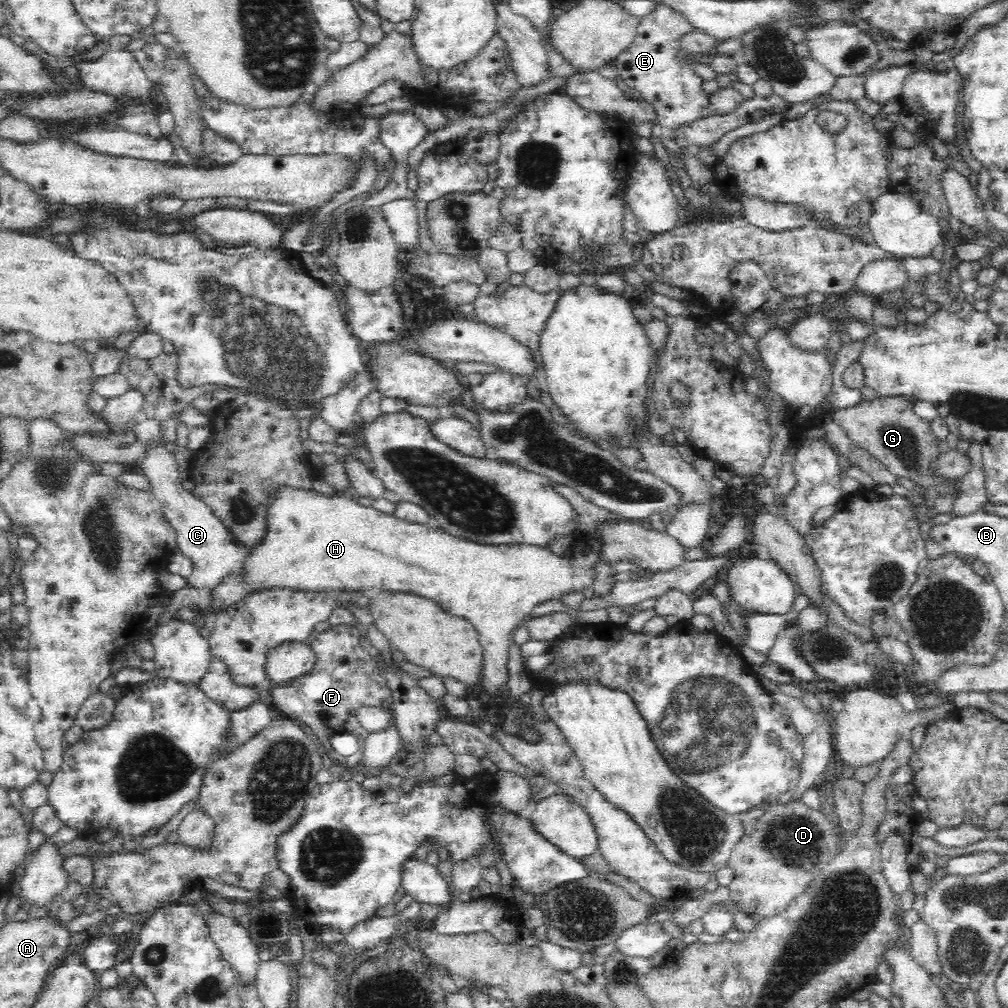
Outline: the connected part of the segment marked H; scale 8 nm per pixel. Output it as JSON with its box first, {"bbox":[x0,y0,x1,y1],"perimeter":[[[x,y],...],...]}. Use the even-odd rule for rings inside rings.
{"bbox":[212,490,601,695],"perimeter":[[[280,490],[276,502],[268,508],[268,534],[262,545],[252,550],[248,558],[248,575],[244,580],[228,578],[212,592],[212,608],[222,605],[240,606],[243,596],[272,586],[290,587],[292,590],[338,591],[340,589],[369,590],[374,593],[414,593],[437,602],[454,616],[464,617],[475,625],[485,649],[485,678],[482,686],[490,694],[505,695],[508,672],[506,670],[509,636],[524,624],[529,613],[539,603],[559,599],[566,590],[582,590],[592,586],[587,568],[600,556],[601,544],[586,540],[575,547],[571,557],[560,557],[552,552],[528,545],[512,544],[488,546],[476,544],[448,534],[443,529],[412,524],[394,515],[385,515],[349,500],[343,494],[326,496],[316,491]]]}

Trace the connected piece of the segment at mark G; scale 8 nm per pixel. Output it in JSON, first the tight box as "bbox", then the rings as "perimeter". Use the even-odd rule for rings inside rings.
{"bbox":[831,395,959,500],"perimeter":[[[877,395],[872,400],[861,400],[855,406],[832,410],[831,417],[835,423],[843,428],[849,438],[880,460],[894,476],[902,476],[902,478],[910,480],[912,484],[916,484],[916,486],[926,492],[928,490],[945,491],[954,500],[959,497],[959,480],[944,476],[936,469],[936,460],[941,456],[938,449],[940,439],[934,435],[930,421],[924,420],[916,414],[913,399],[899,396],[881,397]]]}

